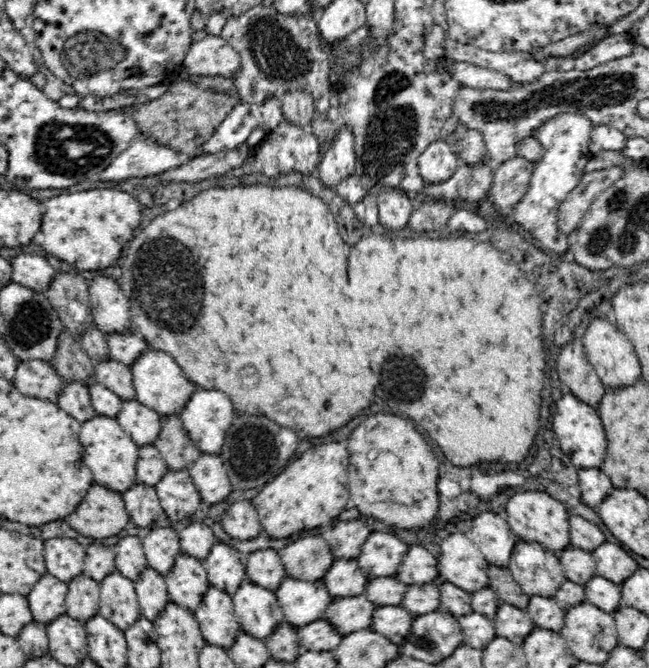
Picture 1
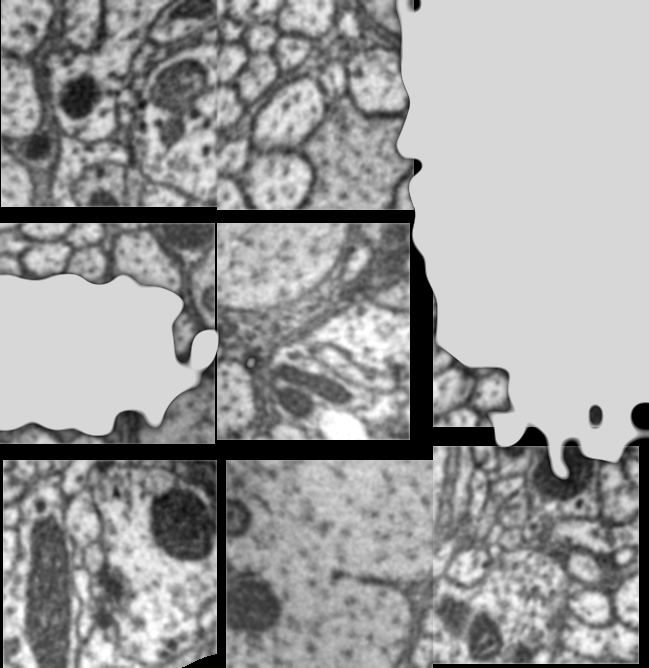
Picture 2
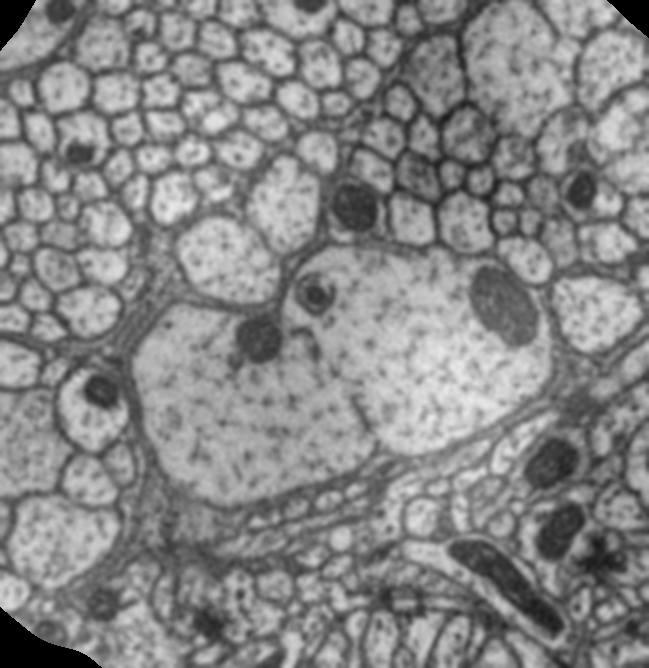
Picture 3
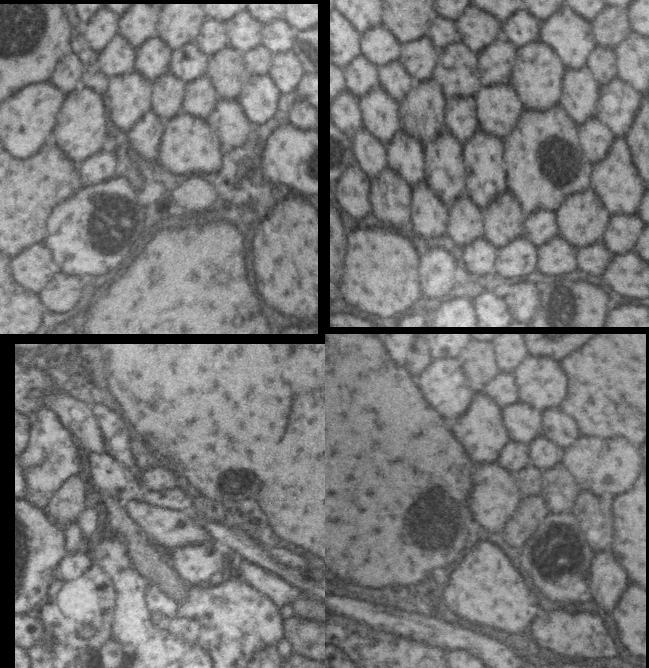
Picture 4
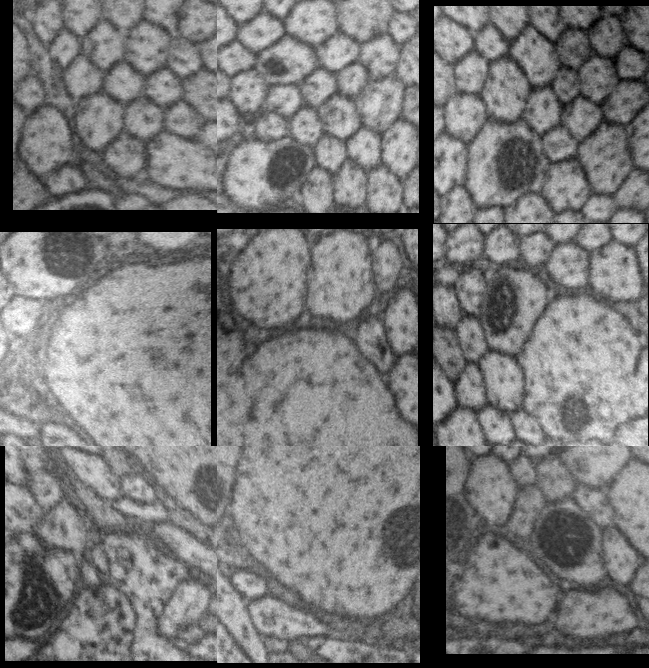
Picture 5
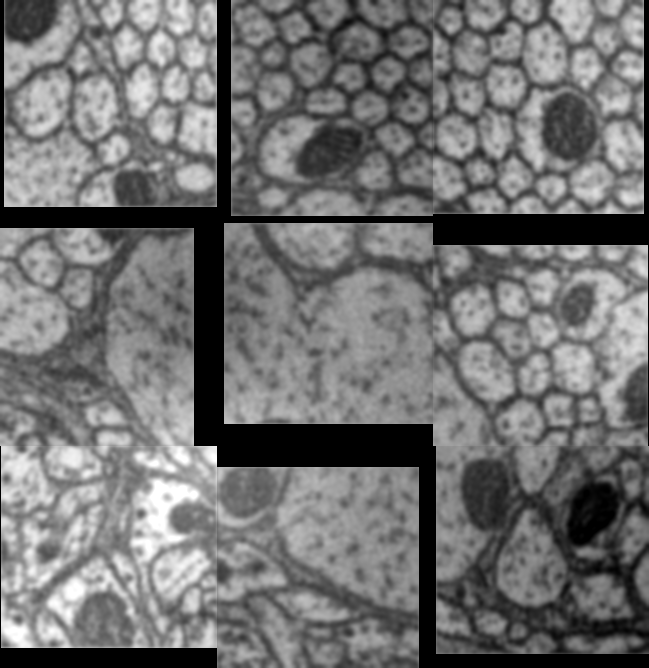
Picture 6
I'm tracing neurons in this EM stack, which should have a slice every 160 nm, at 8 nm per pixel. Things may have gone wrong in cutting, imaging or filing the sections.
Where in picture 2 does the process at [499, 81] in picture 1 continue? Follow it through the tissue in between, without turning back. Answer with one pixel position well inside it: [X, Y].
[75, 478]

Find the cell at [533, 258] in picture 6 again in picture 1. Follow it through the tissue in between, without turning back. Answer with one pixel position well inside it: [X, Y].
[160, 546]

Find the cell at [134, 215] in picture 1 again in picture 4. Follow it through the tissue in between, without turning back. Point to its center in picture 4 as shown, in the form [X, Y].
[487, 591]

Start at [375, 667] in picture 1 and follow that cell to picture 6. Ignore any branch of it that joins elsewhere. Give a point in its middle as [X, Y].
[410, 42]

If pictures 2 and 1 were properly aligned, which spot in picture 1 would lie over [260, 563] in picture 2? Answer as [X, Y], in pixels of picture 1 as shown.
[356, 370]

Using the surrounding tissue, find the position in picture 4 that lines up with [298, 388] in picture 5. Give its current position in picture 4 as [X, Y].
[327, 386]

